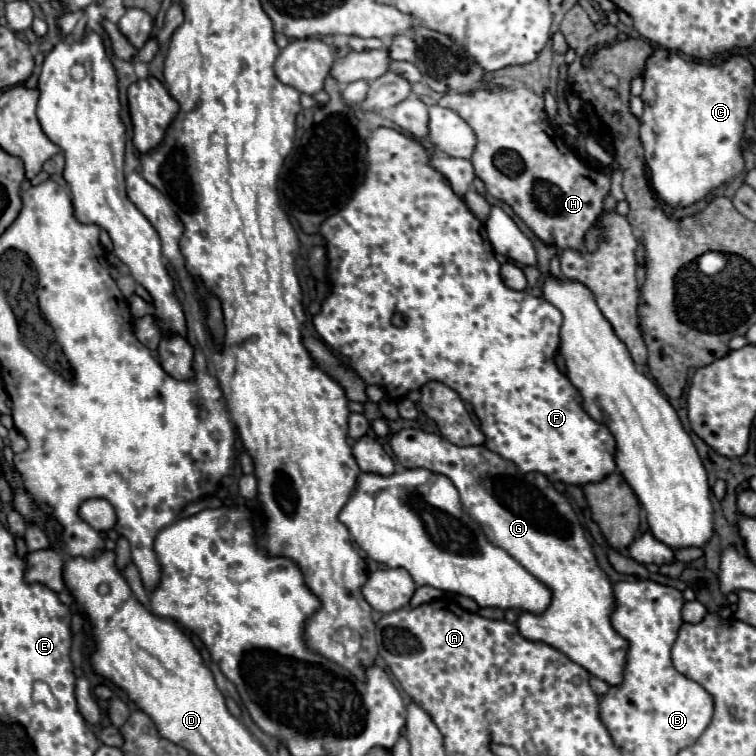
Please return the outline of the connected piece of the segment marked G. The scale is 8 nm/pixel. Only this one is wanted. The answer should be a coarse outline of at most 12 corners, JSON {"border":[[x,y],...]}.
{"border":[[401,429],[397,461],[451,479],[487,539],[551,589],[519,611],[619,685],[607,575],[569,501],[483,445]]}

